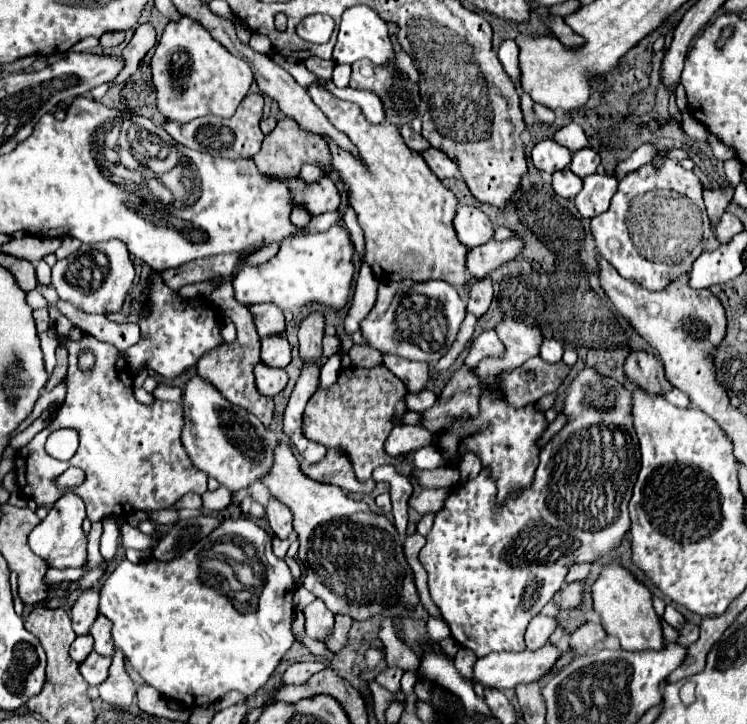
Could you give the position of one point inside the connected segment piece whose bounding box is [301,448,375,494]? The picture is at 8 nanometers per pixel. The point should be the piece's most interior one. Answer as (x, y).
(335, 469)

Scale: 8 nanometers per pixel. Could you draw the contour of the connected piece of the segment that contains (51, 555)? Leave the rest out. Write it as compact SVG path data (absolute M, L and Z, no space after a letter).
M75 492L63 494L53 508L49 510L47 518L29 534L29 546L35 554L45 558L51 568L69 568L81 566L87 560L87 536L81 528L85 520L85 504Z

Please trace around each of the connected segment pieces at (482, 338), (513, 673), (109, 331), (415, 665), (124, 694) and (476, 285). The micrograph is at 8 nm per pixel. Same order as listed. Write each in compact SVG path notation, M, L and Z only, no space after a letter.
M485 330L471 342L465 364L469 368L475 368L481 358L485 358L485 356L501 356L501 354L503 354L503 346L501 346L497 334L493 330Z
M545 644L541 650L531 652L531 650L523 650L523 652L495 652L489 654L485 658L479 658L475 662L473 668L473 678L477 682L481 682L483 686L491 686L497 690L513 690L519 684L533 684L537 680L541 680L545 674L549 674L555 666L555 662L563 656L563 650L559 650L553 644Z
M59 300L57 306L65 316L69 316L79 328L87 330L91 336L95 336L101 342L113 344L115 348L119 348L121 352L125 352L129 346L137 344L137 340L141 338L139 326L137 324L115 324L105 316L99 314L85 314L77 308L73 308L69 302Z
M391 618L381 620L377 636L385 646L385 661L388 666L397 666L404 671L415 672L418 670L420 666L418 657L410 647L397 640Z
M121 652L113 654L113 664L109 668L109 676L103 684L99 684L99 694L101 694L103 702L107 702L111 706L119 706L119 708L125 708L133 702L133 698L137 694L137 684L125 672L125 658Z
M487 276L485 280L477 280L471 284L469 288L469 300L467 300L467 312L475 314L477 318L483 316L491 304L491 296L493 296L493 290L491 290L491 278Z

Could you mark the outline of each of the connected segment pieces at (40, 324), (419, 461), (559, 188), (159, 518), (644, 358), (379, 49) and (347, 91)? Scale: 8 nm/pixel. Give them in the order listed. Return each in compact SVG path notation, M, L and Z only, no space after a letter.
M46 308L34 310L33 318L38 332L44 332L50 328L50 318Z
M425 446L425 448L419 448L417 452L413 452L413 464L415 468L423 470L423 468L439 468L439 466L447 466L449 462L439 454L439 450L435 446Z
M569 168L553 174L553 190L563 198L575 198L581 192L581 186L583 186L581 178L575 176Z
M167 508L167 510L161 510L161 512L145 512L145 514L147 514L155 524L161 524L161 526L175 522L175 518L177 518L177 510L173 510L173 508Z
M647 350L629 352L625 360L625 376L639 388L653 392L653 394L663 394L673 388L669 380L665 378L665 370L659 364L659 360Z
M349 8L349 10L345 10L341 26L339 26L337 44L333 48L333 60L336 63L352 64L362 58L369 58L373 64L383 66L383 64L395 60L395 50L393 50L393 44L389 40L387 24L385 24L385 20L379 18L379 14L375 10Z
M351 86L335 88L331 92L337 98L343 98L343 100L349 100L349 102L355 102L355 104L361 104L361 110L365 110L363 114L369 118L369 122L383 122L385 120L383 104L381 104L381 100L379 100L379 96L375 92L357 90L357 88L351 88Z

